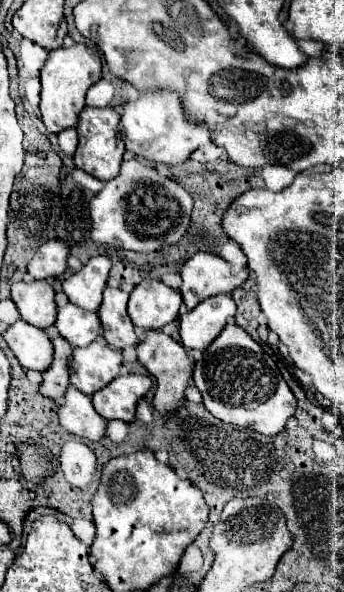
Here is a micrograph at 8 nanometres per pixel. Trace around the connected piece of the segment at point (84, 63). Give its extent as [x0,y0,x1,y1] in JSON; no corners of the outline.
[40,43,102,133]

